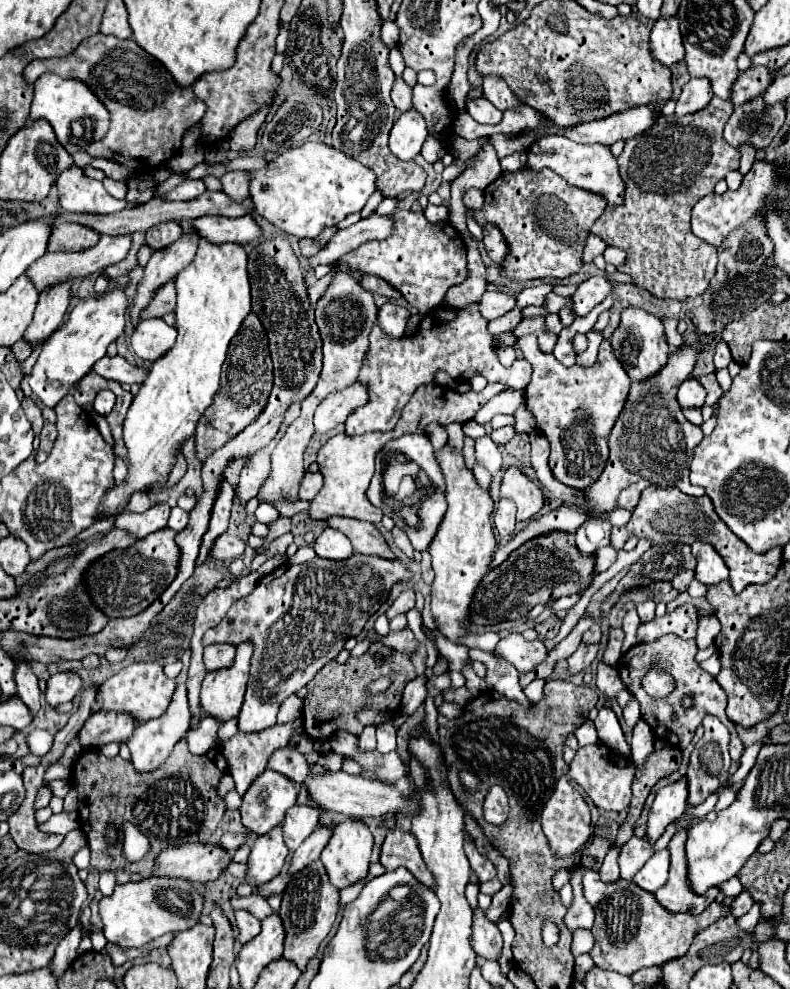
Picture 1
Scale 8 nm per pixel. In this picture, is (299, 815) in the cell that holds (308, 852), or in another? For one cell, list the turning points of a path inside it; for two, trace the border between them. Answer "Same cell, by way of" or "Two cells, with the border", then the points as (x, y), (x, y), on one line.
Two cells, with the border (294, 853), (302, 845), (302, 842), (305, 842), (308, 839), (308, 836), (312, 834), (312, 832), (319, 826), (319, 824)

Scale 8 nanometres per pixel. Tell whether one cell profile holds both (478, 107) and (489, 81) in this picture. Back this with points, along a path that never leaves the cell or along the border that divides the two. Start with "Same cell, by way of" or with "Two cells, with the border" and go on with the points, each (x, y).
Two cells, with the border (482, 96), (486, 97), (486, 100), (492, 102), (492, 104), (494, 104), (496, 108), (499, 108), (503, 113)

